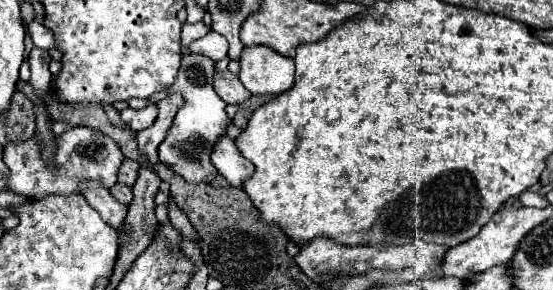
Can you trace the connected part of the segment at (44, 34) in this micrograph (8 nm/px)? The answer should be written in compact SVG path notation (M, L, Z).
M31 21L31 23L27 23L27 31L29 31L29 35L31 35L31 39L33 39L33 43L35 43L37 47L49 49L49 47L55 45L53 33L51 33L45 25L41 25L41 23L37 23L37 21Z

